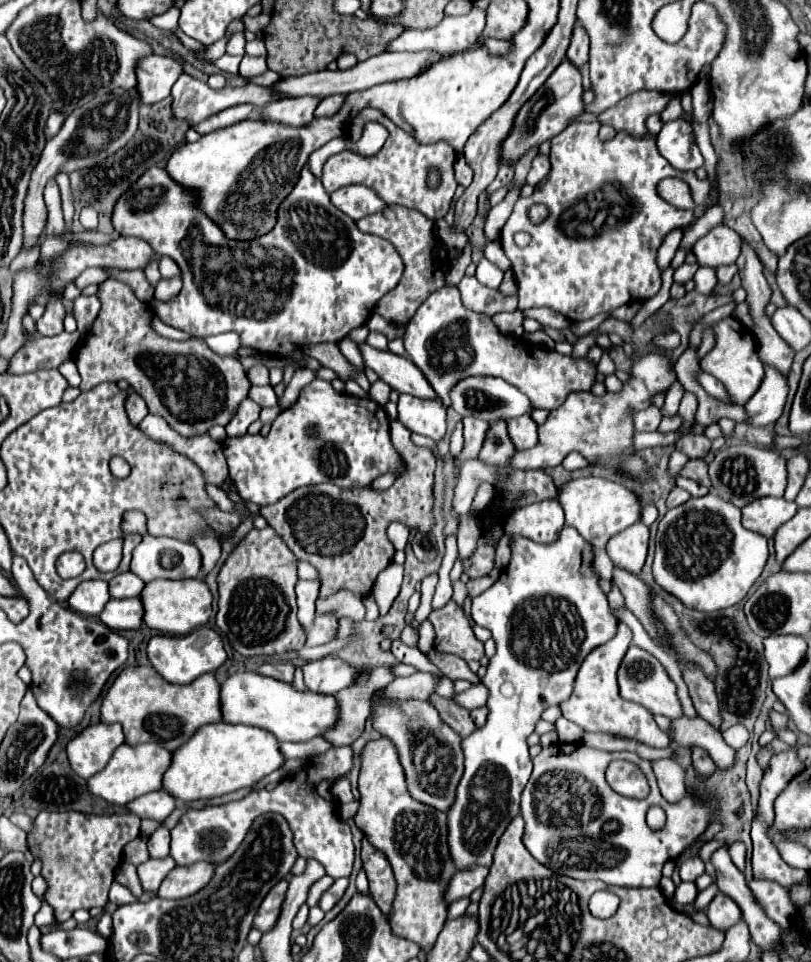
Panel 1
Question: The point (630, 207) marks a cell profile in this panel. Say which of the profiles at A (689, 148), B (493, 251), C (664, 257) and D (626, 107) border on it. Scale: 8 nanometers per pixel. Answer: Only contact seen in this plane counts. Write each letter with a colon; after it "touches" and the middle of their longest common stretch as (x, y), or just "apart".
A: touches (668, 160)
B: touches (505, 254)
C: touches (659, 247)
D: touches (631, 134)

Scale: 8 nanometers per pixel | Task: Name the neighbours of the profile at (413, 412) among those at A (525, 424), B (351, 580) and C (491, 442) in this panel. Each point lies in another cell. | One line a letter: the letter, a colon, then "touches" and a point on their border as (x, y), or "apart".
A: apart
B: touches (404, 425)
C: apart

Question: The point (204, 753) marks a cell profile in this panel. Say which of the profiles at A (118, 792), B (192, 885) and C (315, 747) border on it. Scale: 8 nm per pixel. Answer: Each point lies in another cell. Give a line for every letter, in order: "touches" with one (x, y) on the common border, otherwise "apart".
A: touches (166, 770)
B: apart
C: touches (281, 751)

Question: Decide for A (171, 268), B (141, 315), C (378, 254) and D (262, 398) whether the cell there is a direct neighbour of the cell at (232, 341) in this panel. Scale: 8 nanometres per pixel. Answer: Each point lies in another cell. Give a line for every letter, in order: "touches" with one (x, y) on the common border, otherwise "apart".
A: apart
B: touches (216, 353)
C: touches (225, 332)
D: apart

